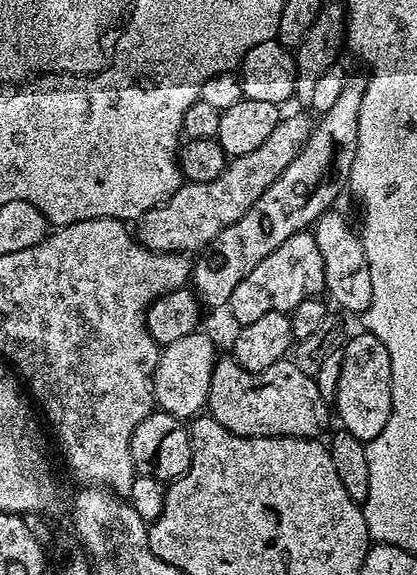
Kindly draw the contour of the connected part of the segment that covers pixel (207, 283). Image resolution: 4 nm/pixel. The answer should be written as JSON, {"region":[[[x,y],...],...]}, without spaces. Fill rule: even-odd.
{"region":[[[350,74],[346,78],[335,105],[316,120],[311,137],[307,137],[295,161],[283,169],[279,181],[275,181],[235,225],[223,229],[223,233],[200,252],[201,260],[198,263],[196,260],[191,271],[191,283],[206,308],[224,308],[231,293],[235,293],[235,285],[239,285],[263,257],[271,257],[287,237],[312,228],[320,215],[336,204],[333,202],[340,197],[341,190],[348,188],[351,165],[355,165],[355,153],[359,149],[359,111],[366,82],[364,74]]]}

